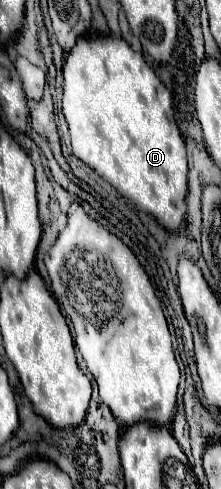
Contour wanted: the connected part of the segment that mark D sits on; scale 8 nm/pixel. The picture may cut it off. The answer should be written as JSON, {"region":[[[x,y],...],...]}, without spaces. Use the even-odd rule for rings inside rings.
{"region":[[[97,36],[97,38],[79,38],[79,42],[75,44],[75,48],[71,50],[71,54],[67,56],[67,62],[63,66],[63,114],[67,118],[69,124],[69,134],[71,134],[71,148],[73,154],[83,160],[87,166],[91,166],[103,180],[107,180],[121,196],[129,198],[139,210],[147,212],[149,216],[153,216],[165,230],[169,232],[177,232],[179,228],[185,226],[185,216],[187,216],[187,206],[185,206],[185,196],[187,196],[187,152],[185,152],[185,142],[179,134],[179,128],[175,124],[175,116],[173,116],[173,100],[171,100],[171,92],[159,82],[157,74],[153,72],[153,68],[147,64],[147,60],[143,58],[143,54],[137,54],[123,38],[115,38],[115,36]]]}

